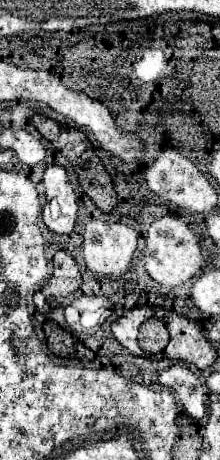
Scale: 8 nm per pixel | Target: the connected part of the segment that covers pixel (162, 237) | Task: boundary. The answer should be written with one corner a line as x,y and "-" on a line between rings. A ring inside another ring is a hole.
162,217
156,219
146,235
146,255
144,255
144,265
148,269
148,275
162,283
162,285
182,285
190,283
194,285
197,281
200,267
202,267
202,249
196,239
196,235
188,229
188,225
180,217
-
193,277
193,278
192,278
-
187,281
187,282
186,282

